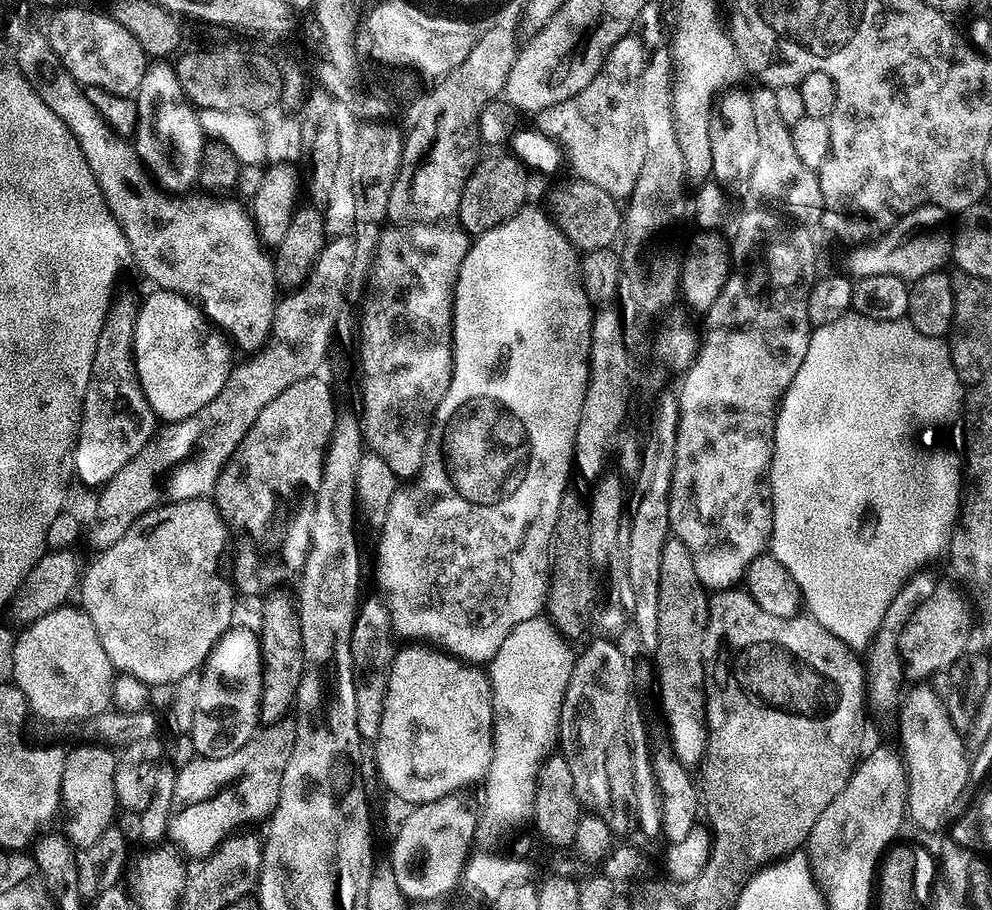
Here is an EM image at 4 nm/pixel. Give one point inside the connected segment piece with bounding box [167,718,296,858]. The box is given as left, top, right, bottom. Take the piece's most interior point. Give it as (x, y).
(212, 797)

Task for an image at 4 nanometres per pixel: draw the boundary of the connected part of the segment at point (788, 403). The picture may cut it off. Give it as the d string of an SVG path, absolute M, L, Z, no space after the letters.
M843 318L836 322L831 322L828 327L813 327L808 338L808 349L806 356L802 358L802 364L798 366L798 372L784 391L783 399L778 405L776 414L776 433L772 435L772 471L770 473L770 499L772 501L772 538L770 541L770 554L779 562L788 572L790 578L794 580L798 590L803 607L807 615L813 616L830 634L834 634L843 644L848 645L853 650L867 649L876 637L876 632L880 629L882 618L894 602L894 594L902 590L902 586L911 576L919 571L925 564L926 560L938 552L943 553L948 543L948 537L955 525L956 517L959 515L960 494L962 491L962 468L958 463L958 456L952 452L940 452L944 448L944 431L948 428L948 423L952 420L952 415L957 415L958 409L962 404L962 381L958 378L954 370L954 362L950 359L950 348L947 343L942 342L938 336L918 336L914 329L910 327L907 319L903 320L866 320L863 318Z

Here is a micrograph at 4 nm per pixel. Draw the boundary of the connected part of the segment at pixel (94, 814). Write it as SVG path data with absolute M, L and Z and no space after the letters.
M100 742L94 744L80 744L73 752L69 751L64 758L64 769L62 770L62 790L60 800L62 803L62 820L64 816L63 835L67 836L69 844L77 849L83 850L94 846L98 842L102 830L113 827L112 820L118 813L116 795L114 794L114 770L118 759L117 753L111 747Z

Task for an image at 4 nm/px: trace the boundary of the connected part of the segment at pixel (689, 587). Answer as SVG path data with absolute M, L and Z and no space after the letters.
M669 538L662 549L661 578L659 579L658 589L658 644L654 653L656 659L656 680L660 683L660 706L664 710L664 718L668 722L668 736L672 739L672 748L674 756L681 764L685 766L699 765L704 758L706 742L708 741L708 724L704 720L704 663L702 662L702 638L704 637L704 627L708 617L708 597L703 584L701 584L698 574L694 574L694 558L690 558L690 550L686 542L675 538Z

